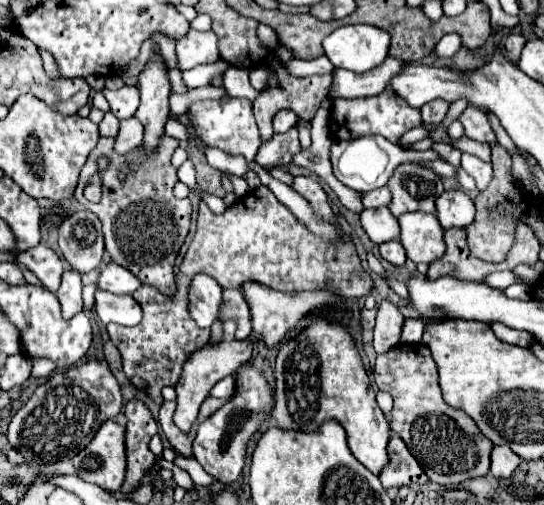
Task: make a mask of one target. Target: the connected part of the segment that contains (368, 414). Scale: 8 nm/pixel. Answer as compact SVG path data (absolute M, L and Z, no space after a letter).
M315 317L315 321L305 327L297 337L291 337L287 341L279 343L277 349L277 363L275 363L275 411L273 419L277 421L277 427L281 429L301 429L301 431L313 431L319 427L319 423L327 419L339 421L347 431L349 449L353 455L373 473L377 475L385 463L387 463L387 443L391 437L389 419L383 415L383 411L375 403L375 391L369 387L369 377L363 367L361 355L357 351L355 339L349 333L349 329L341 323L327 323L323 317Z

